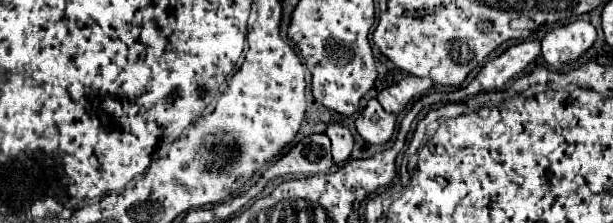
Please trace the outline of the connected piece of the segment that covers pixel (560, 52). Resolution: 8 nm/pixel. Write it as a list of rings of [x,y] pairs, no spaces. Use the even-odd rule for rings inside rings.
[[[575,20],[545,34],[545,38],[541,40],[541,56],[547,66],[561,70],[567,62],[579,60],[585,54],[585,50],[593,46],[595,38],[597,32],[591,22]]]

